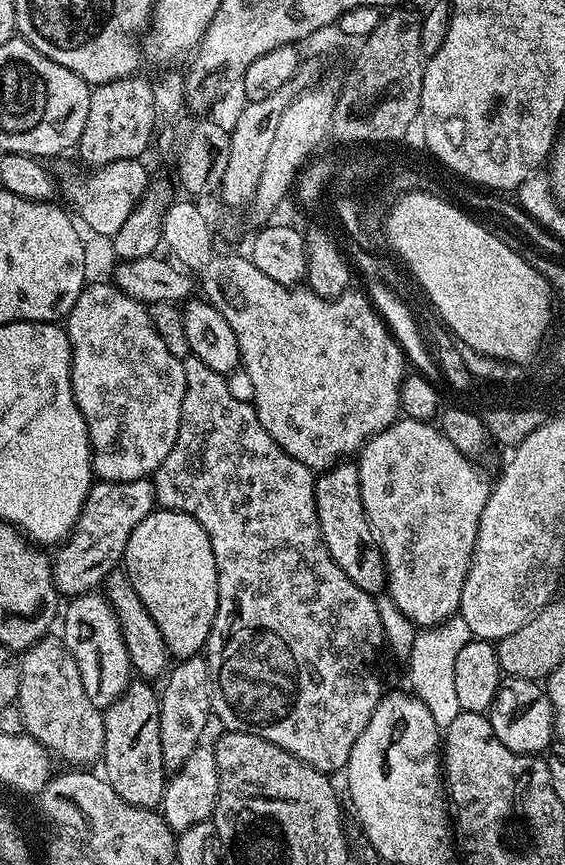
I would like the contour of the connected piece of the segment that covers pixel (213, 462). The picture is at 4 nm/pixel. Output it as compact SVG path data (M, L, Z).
M191 354L183 357L186 370L186 398L182 398L182 422L178 426L178 438L174 442L174 450L166 454L162 466L151 477L152 488L156 491L156 503L161 509L170 512L190 514L206 530L210 538L210 546L214 550L214 562L218 574L218 610L214 614L212 629L208 635L206 655L210 666L210 682L212 683L212 710L215 719L224 723L223 727L230 732L254 734L292 756L296 756L304 764L316 768L319 772L333 774L347 769L350 750L354 750L354 742L358 742L358 734L366 730L366 722L374 714L382 695L380 689L380 672L376 669L376 659L380 656L380 648L385 647L382 618L378 614L373 593L358 590L342 570L330 558L323 540L320 539L318 514L316 513L316 476L313 469L308 468L298 458L290 458L286 450L282 450L270 438L266 426L258 422L255 407L247 399L239 400L228 389L228 384L221 373L210 370L206 362L202 362Z

